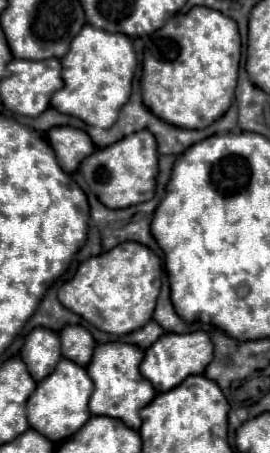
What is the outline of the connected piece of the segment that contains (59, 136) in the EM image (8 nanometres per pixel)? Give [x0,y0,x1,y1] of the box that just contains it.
[47,127,95,173]

